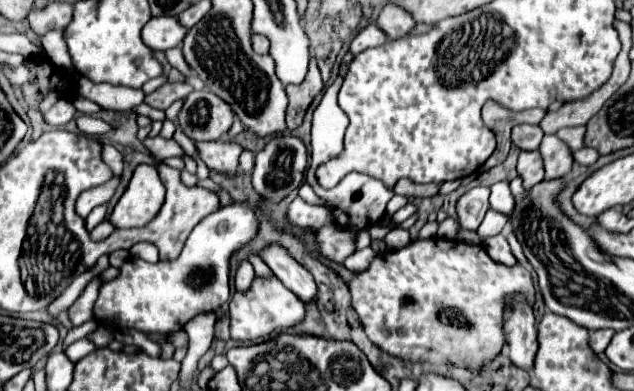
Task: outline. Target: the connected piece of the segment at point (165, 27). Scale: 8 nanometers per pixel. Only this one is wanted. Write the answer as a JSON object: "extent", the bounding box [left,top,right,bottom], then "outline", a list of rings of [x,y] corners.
{"extent":[142,18,186,50],"outline":[[[150,18],[142,28],[142,40],[150,50],[168,50],[182,44],[186,28],[176,18]]]}

